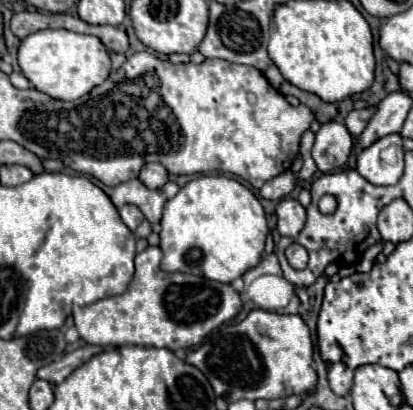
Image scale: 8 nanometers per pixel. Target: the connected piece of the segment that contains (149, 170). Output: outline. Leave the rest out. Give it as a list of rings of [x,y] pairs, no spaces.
[[[145,164],[139,172],[139,180],[149,188],[149,190],[157,190],[161,188],[169,178],[167,178],[167,170],[161,164]]]

